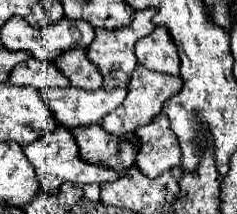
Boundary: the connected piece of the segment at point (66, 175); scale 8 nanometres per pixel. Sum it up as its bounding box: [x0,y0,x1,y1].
[23,125,119,193]

